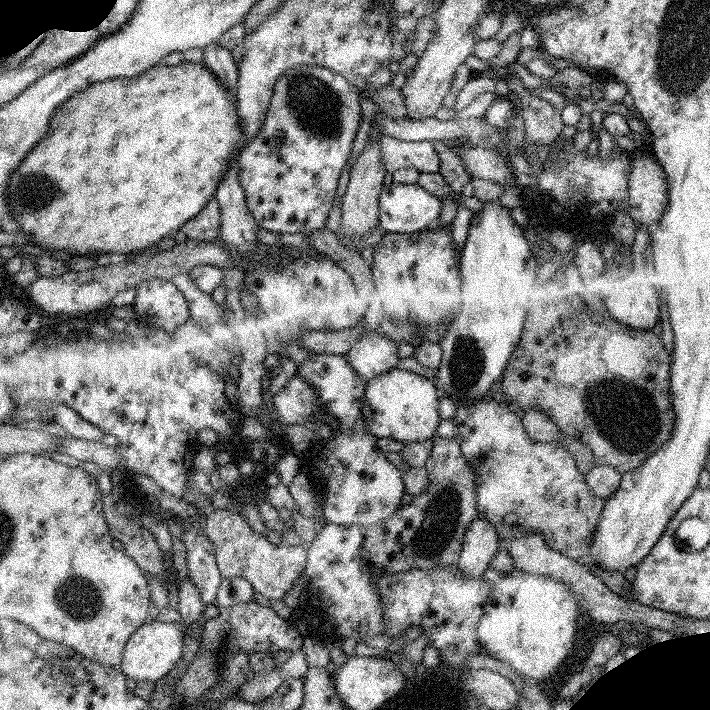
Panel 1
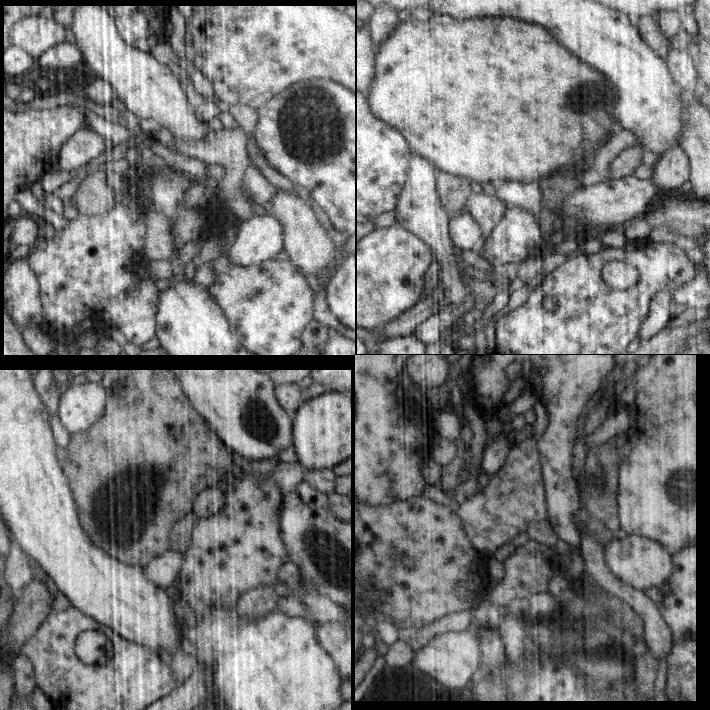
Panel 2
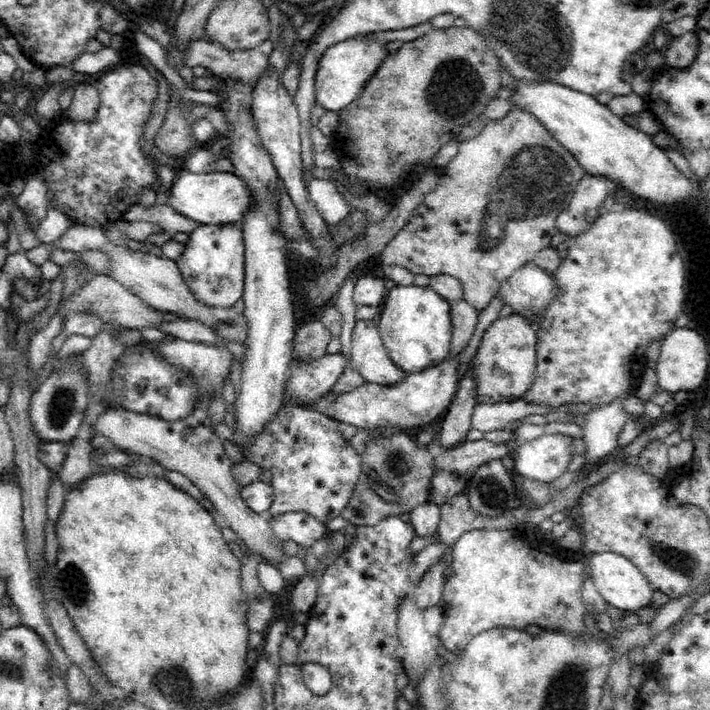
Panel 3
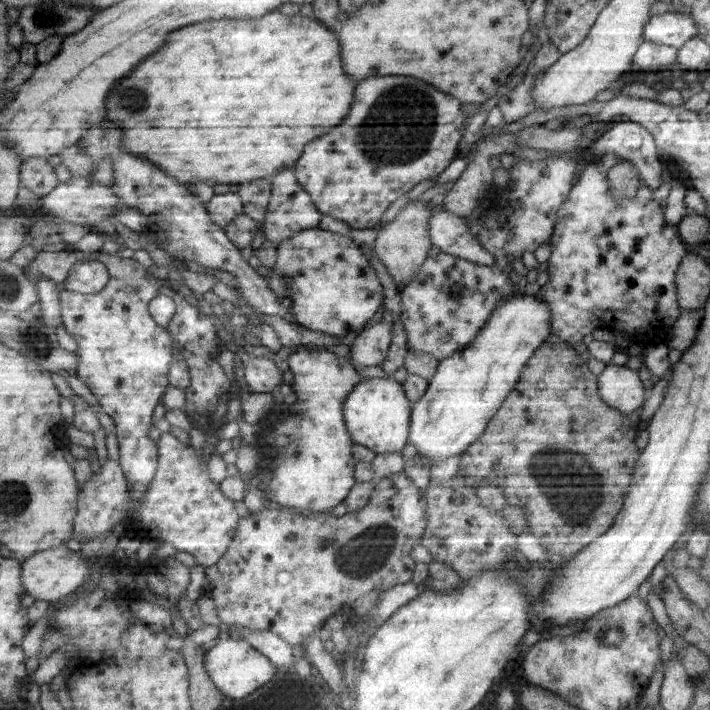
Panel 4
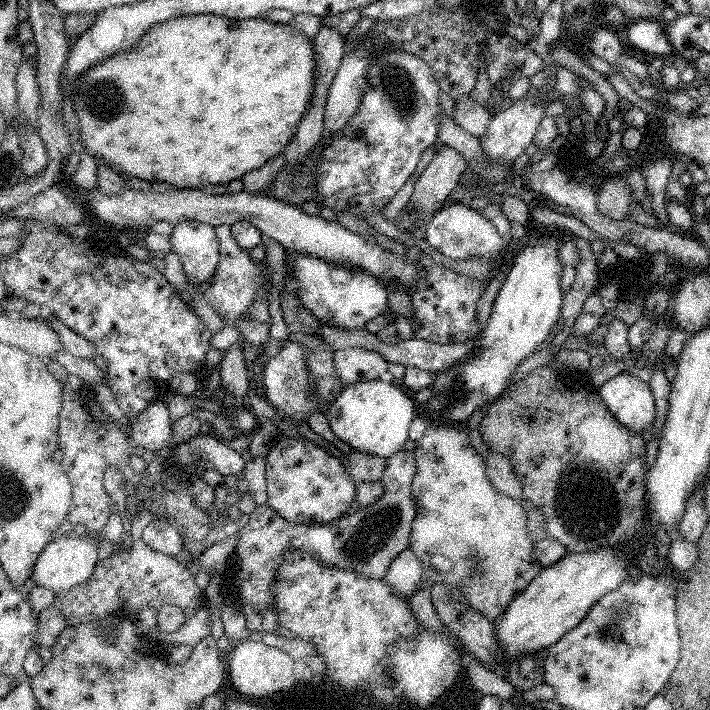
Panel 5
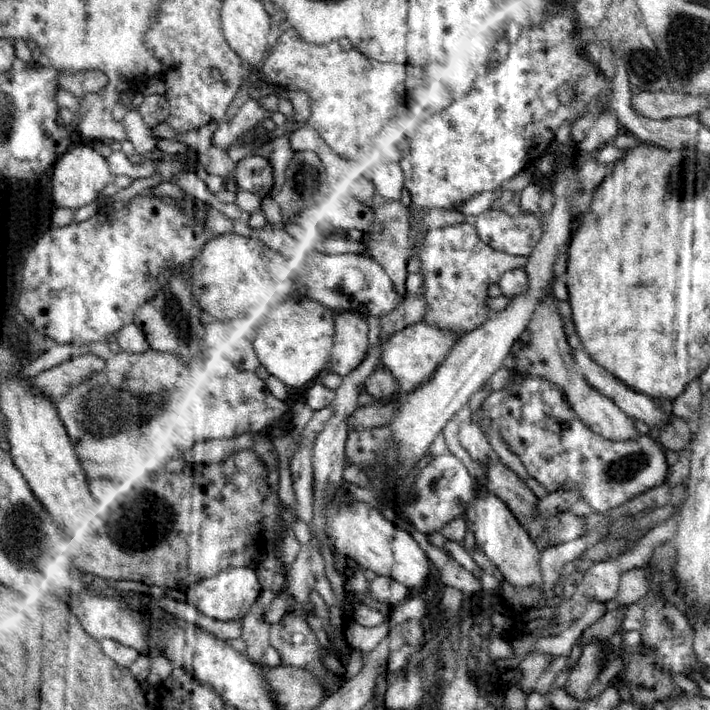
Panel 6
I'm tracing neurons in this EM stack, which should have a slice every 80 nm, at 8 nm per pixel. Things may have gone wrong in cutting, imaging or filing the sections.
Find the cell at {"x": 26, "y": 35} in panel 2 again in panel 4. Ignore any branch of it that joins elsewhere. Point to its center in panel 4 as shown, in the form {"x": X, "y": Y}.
{"x": 673, "y": 29}

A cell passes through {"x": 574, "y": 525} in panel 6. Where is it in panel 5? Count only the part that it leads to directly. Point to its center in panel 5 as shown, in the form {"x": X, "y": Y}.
{"x": 475, "y": 118}

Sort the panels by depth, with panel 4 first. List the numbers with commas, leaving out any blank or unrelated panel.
4, 2, 1, 5, 6, 3

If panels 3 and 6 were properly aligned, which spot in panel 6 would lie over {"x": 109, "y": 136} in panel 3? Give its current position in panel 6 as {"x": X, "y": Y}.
{"x": 452, "y": 665}

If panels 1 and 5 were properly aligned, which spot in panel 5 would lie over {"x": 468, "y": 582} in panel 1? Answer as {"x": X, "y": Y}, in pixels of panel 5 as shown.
{"x": 382, "y": 605}

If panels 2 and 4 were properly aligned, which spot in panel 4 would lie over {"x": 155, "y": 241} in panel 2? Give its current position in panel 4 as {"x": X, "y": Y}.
{"x": 558, "y": 235}

